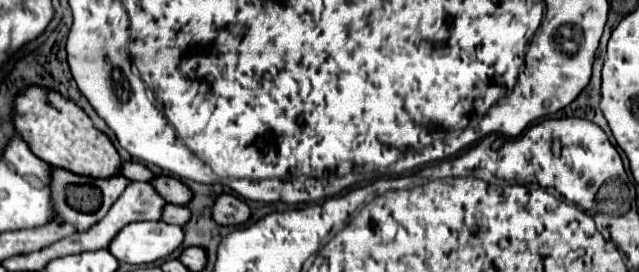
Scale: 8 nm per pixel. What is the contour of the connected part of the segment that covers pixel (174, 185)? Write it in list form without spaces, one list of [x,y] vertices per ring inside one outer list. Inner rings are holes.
[[[154,176],[150,180],[150,184],[170,204],[182,204],[184,206],[190,200],[190,190],[180,180],[176,180],[176,178],[170,178],[170,176]]]

